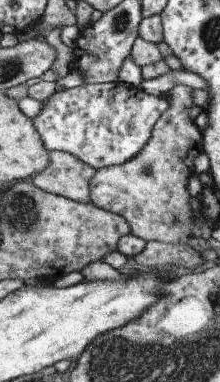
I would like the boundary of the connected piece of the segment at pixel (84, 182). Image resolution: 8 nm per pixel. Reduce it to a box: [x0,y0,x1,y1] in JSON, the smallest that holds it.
[31,151,95,203]

